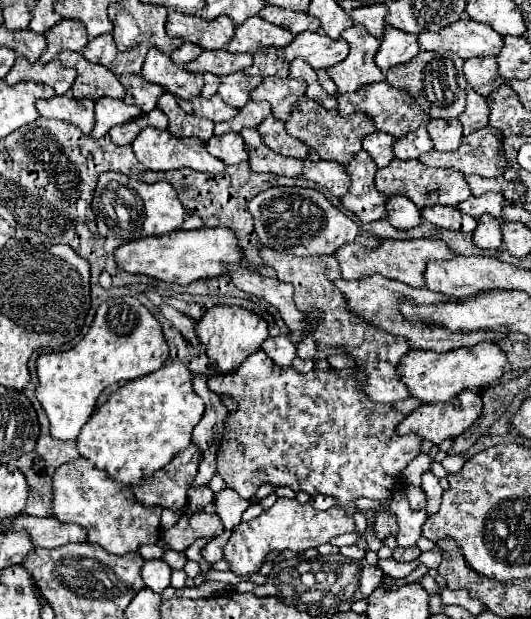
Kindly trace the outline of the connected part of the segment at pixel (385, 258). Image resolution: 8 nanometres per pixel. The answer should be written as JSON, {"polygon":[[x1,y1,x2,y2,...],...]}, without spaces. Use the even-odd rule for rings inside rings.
{"polygon":[[426,238,426,240,382,240,382,246,378,250,366,250,364,246,350,244,350,246,342,246,342,250,338,250,338,254,334,256,340,262,344,280,358,280,364,276,382,274,390,280,398,280,414,288,424,288,426,264,432,260,448,260,448,258,454,258,456,254,450,250,446,242]]}

